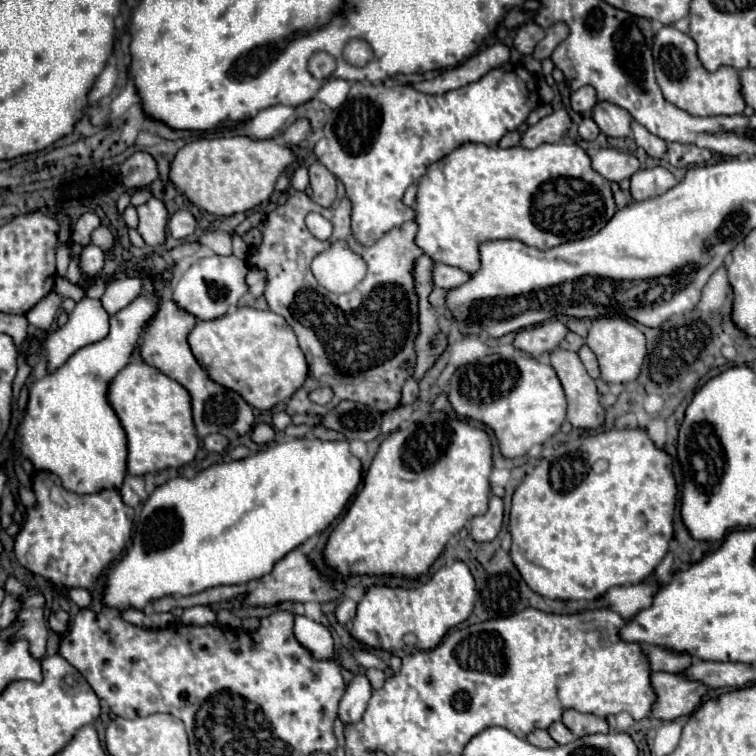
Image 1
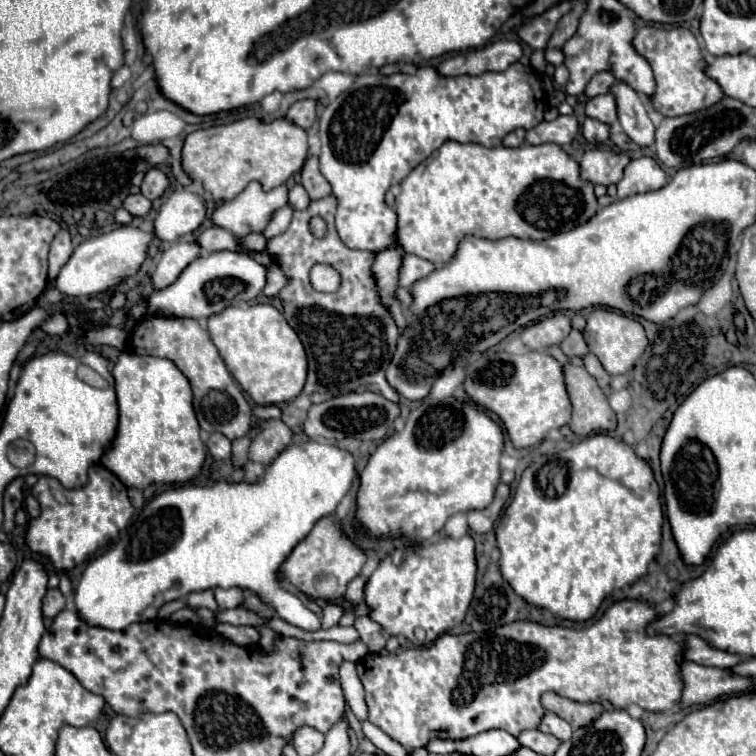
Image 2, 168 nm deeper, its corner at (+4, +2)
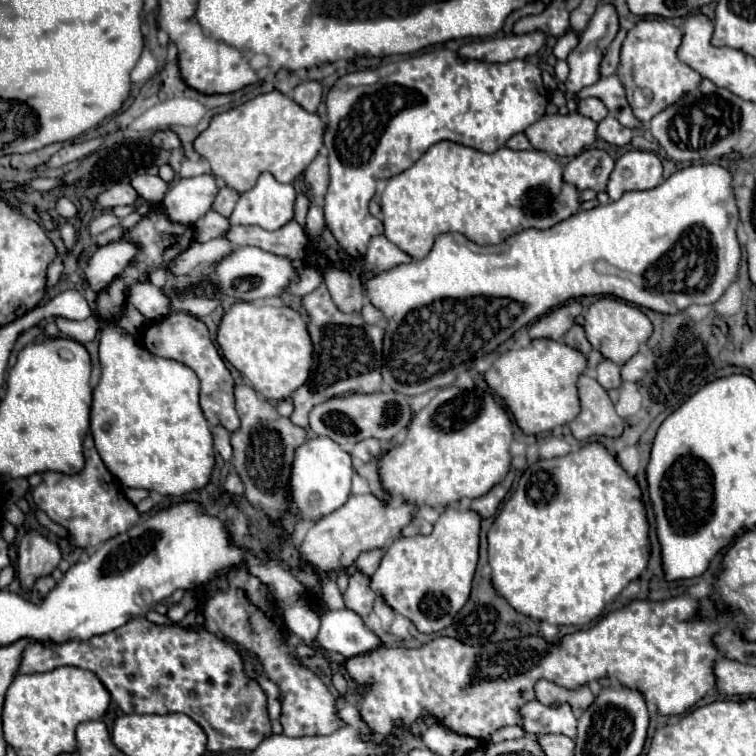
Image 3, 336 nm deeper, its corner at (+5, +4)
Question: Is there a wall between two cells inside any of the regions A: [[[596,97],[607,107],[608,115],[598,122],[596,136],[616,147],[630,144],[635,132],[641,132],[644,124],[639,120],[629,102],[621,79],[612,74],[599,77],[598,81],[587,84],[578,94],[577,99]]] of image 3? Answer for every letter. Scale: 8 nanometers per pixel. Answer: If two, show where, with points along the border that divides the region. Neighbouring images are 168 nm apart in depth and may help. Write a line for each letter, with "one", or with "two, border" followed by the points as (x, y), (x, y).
A: two, border (608, 115), (612, 115), (634, 132)

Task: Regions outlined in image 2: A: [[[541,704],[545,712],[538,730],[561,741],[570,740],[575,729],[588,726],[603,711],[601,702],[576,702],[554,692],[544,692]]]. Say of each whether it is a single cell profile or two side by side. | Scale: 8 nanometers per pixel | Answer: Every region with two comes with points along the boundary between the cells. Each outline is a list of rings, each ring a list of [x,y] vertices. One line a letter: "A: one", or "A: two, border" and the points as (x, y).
A: two, border (545, 711), (548, 710), (563, 717), (574, 729)

